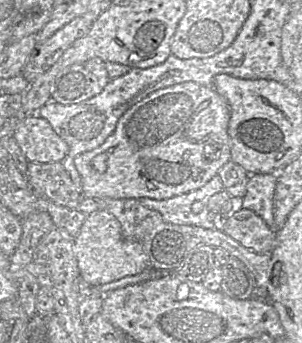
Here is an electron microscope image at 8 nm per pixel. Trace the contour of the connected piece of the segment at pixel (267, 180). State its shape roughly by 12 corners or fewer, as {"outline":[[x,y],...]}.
{"outline":[[277,173],[249,176],[237,206],[250,209],[274,229]]}

